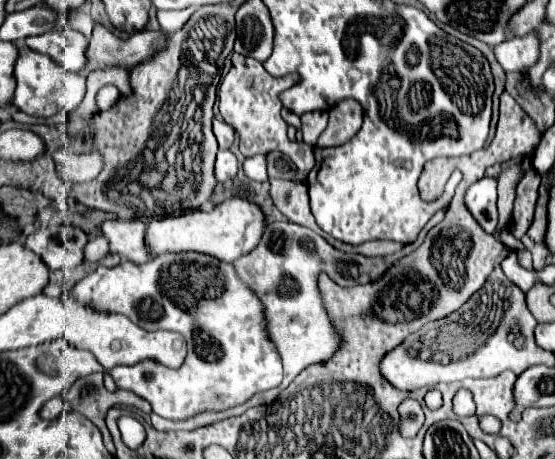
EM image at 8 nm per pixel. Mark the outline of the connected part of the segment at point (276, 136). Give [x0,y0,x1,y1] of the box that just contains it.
[219,52,315,181]

